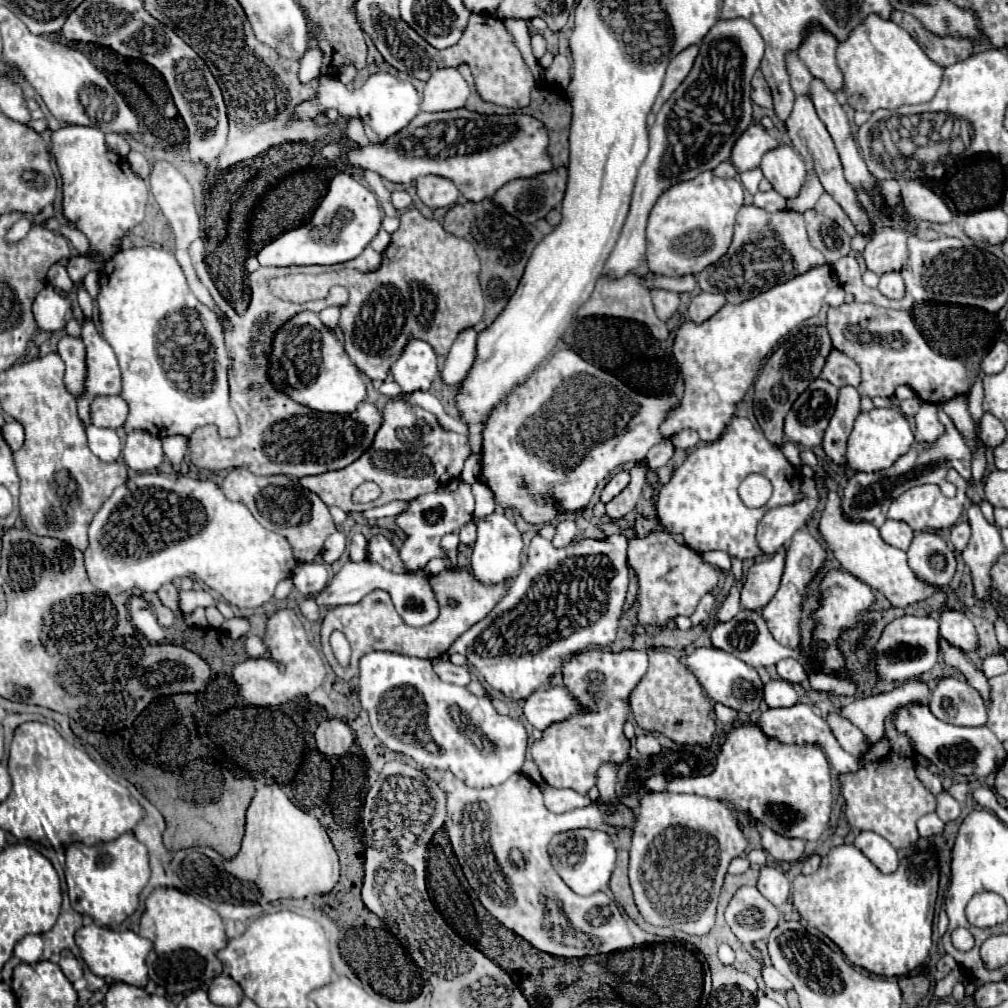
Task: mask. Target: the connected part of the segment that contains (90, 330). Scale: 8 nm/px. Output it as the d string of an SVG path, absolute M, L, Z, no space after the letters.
M82 318L82 342L86 346L86 380L84 392L78 396L78 416L90 424L90 404L96 396L120 394L120 370L110 344L98 334L90 318Z

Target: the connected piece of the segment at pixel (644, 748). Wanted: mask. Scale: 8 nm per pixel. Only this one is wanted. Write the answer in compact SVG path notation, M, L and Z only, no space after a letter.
M644 734L644 736L638 736L636 738L636 748L642 756L654 756L660 752L660 744L658 740L652 736L652 734Z

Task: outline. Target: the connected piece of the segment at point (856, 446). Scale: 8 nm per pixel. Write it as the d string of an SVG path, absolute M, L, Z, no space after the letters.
M872 408L870 412L862 412L856 418L852 434L848 438L846 460L848 466L856 472L878 472L890 468L908 448L914 444L914 434L898 408Z

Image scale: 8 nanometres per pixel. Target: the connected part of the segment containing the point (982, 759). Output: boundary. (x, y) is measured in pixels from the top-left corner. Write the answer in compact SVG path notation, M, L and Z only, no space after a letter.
M908 702L906 706L898 706L892 712L892 726L908 736L912 740L912 746L916 748L918 756L924 756L928 762L932 762L940 772L946 776L988 776L994 772L1002 760L1004 750L1002 742L994 736L994 732L988 726L978 728L964 728L964 726L952 726L942 720L938 720L926 704L922 702Z

